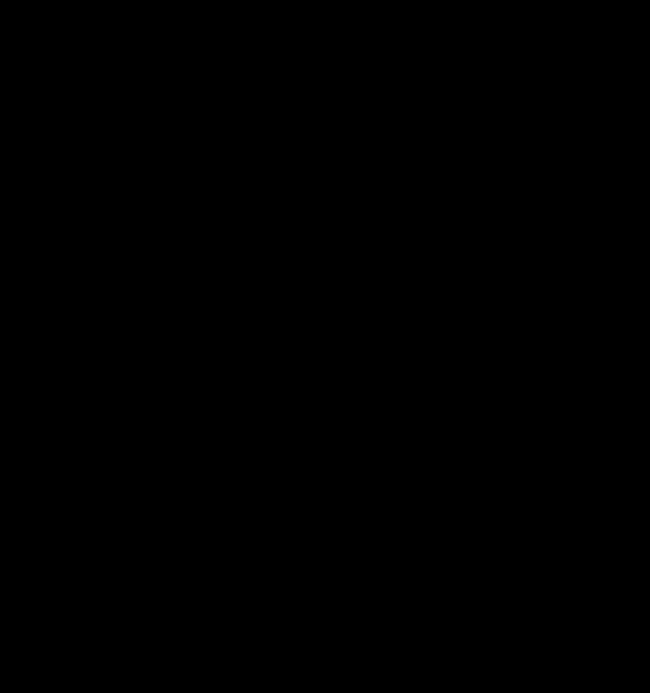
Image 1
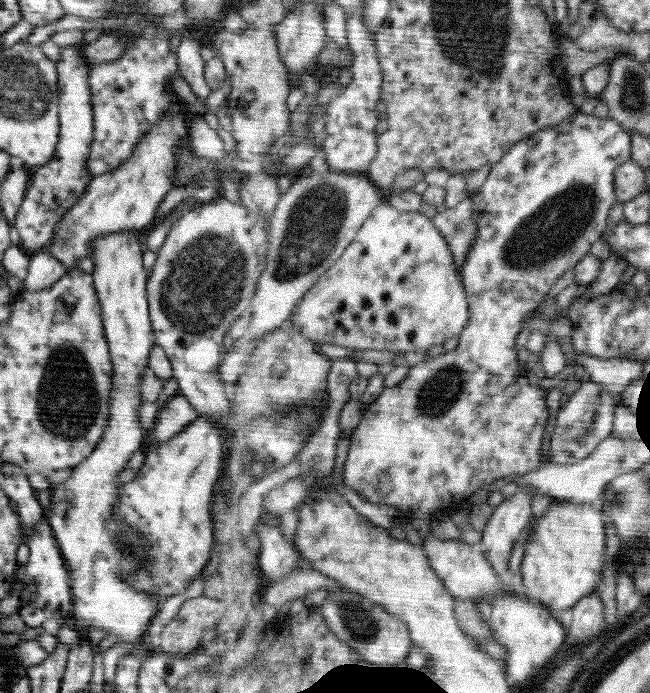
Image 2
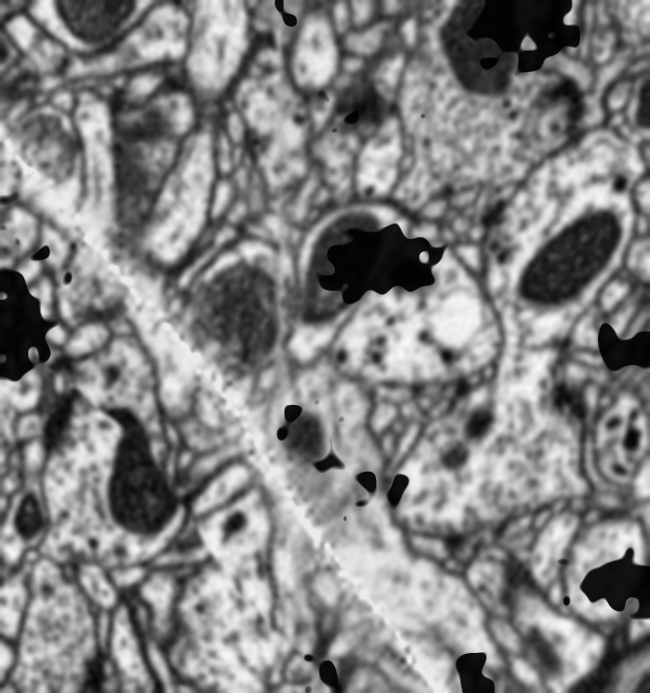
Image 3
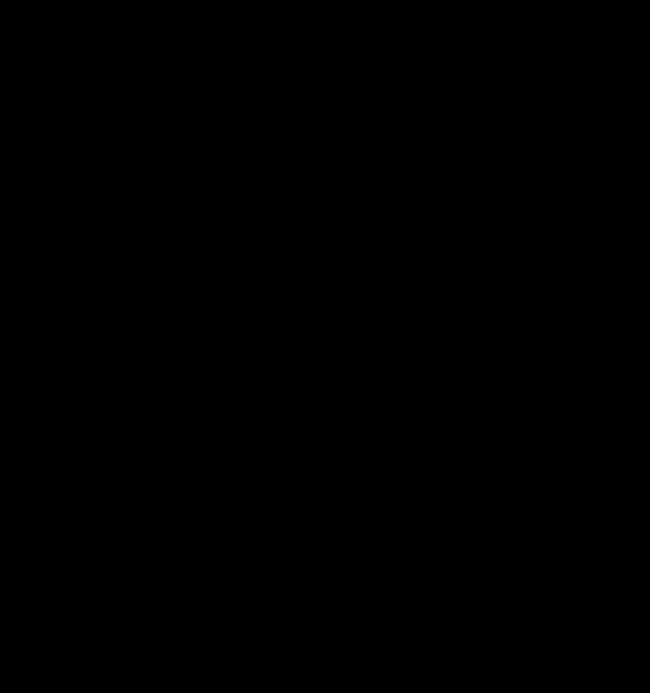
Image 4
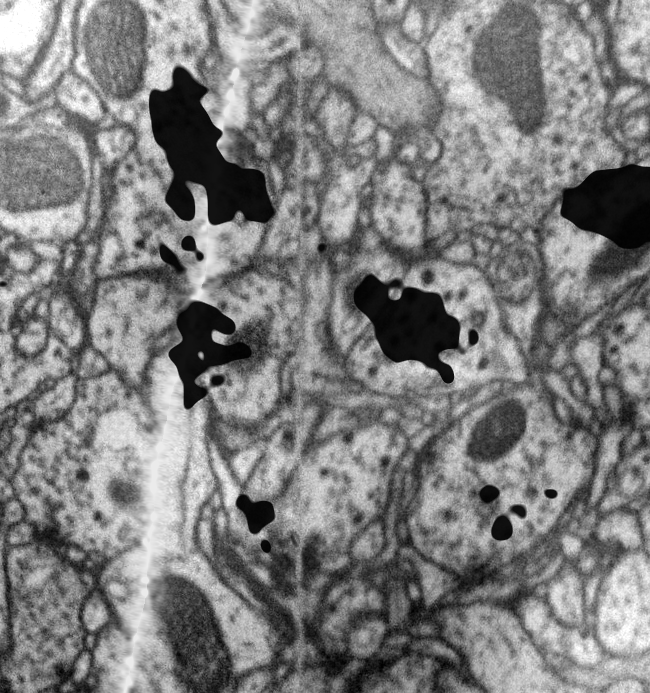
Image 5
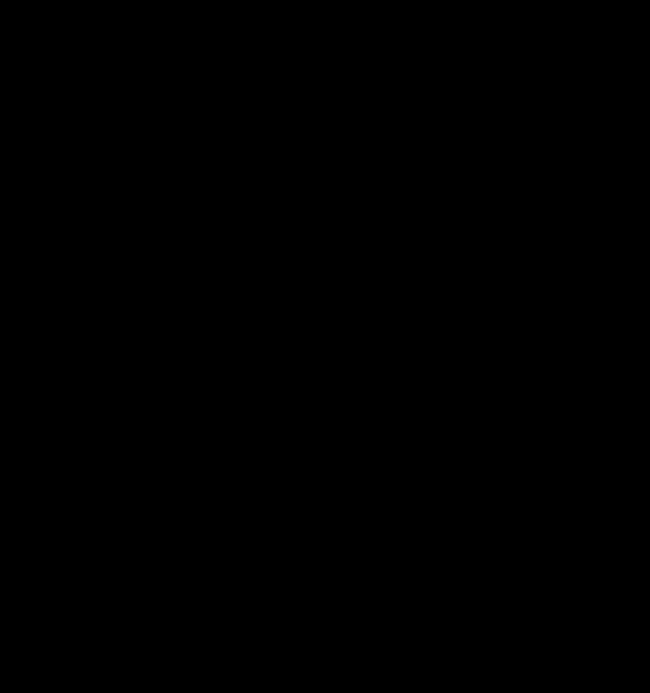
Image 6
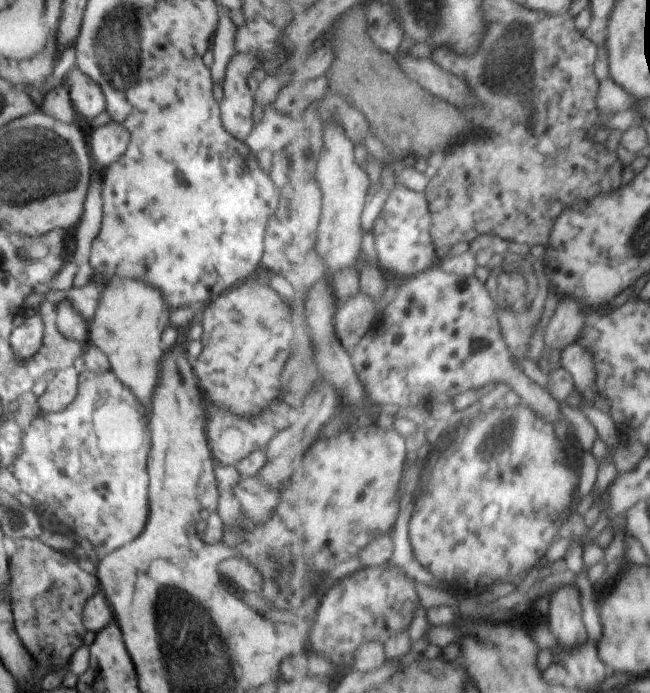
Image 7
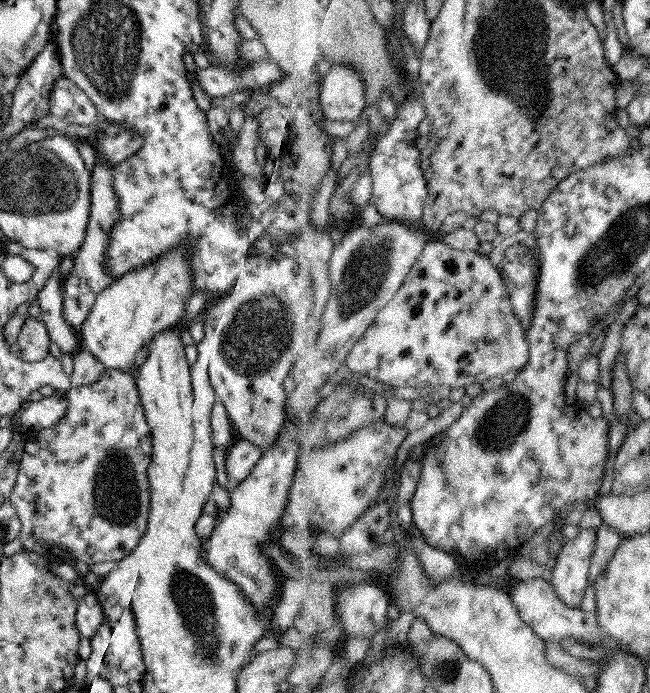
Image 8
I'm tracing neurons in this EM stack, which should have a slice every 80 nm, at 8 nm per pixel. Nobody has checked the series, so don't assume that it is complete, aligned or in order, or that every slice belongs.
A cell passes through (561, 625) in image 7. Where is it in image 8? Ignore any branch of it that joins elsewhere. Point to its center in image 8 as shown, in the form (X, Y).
(571, 576)

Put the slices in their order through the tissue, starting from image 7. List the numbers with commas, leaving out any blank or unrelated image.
7, 5, 8, 2, 3

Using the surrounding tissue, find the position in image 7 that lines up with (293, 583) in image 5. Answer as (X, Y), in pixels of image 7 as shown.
(292, 591)

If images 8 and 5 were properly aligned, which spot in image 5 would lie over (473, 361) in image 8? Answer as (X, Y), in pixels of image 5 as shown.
(468, 370)

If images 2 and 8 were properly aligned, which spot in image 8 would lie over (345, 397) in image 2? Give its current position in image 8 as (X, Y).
(407, 437)

